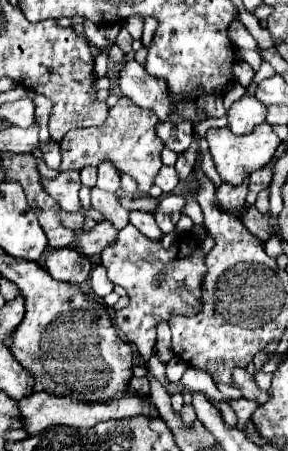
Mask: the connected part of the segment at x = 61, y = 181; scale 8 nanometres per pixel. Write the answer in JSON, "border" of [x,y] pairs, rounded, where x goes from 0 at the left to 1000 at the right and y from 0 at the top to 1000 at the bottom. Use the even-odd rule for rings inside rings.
{"border":[[[219,379],[205,384],[191,397],[156,397],[142,392],[142,410],[149,419],[212,455],[219,468],[288,468],[295,481],[316,481],[330,490],[358,490],[358,477],[344,477],[344,468],[302,468],[281,459],[274,450],[274,419],[281,419],[281,401],[274,401],[274,379]]]}

